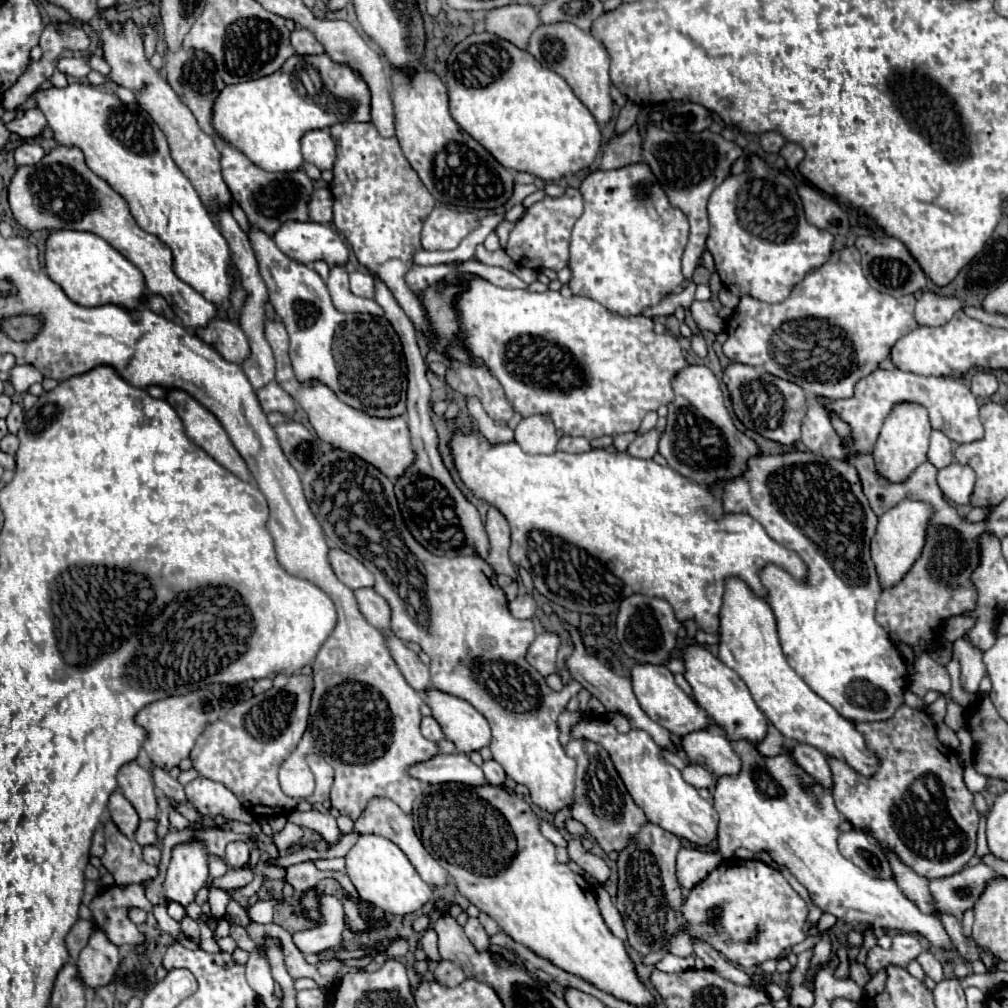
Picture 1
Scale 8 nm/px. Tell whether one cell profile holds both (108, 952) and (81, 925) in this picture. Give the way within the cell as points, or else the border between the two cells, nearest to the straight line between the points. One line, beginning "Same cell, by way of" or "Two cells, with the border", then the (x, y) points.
Two cells, with the border (75, 963), (78, 960), (80, 951), (88, 944), (95, 928)

